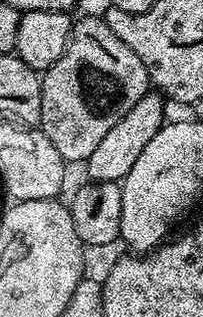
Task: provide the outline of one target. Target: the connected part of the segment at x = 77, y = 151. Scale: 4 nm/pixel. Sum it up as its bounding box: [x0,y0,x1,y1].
[42,18,150,164]

